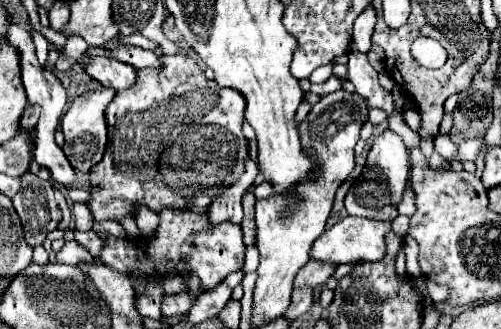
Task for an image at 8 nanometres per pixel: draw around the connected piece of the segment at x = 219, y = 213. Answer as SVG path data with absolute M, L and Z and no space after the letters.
M248 160L244 176L240 176L240 180L232 188L228 188L224 196L218 196L212 202L212 208L208 210L208 220L212 226L218 226L222 222L234 222L234 224L242 222L242 196L246 188L254 182L256 174L258 174L256 162Z

